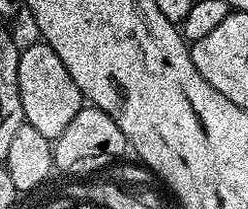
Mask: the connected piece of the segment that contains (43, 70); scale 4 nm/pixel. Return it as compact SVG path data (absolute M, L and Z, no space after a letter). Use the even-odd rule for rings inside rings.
M43 41L32 43L28 48L25 46L20 52L18 93L25 123L38 129L42 137L53 141L62 133L62 129L66 129L66 125L70 125L70 121L74 121L74 117L86 103L74 77L66 73L66 65L62 65L58 53L54 53L54 49L50 49L50 45Z

